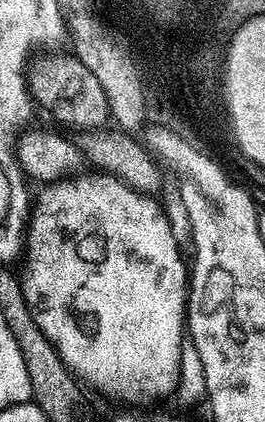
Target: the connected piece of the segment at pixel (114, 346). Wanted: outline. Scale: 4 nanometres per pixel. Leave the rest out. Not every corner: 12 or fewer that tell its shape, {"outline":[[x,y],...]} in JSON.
{"outline":[[43,185],[27,308],[75,378],[178,389],[188,266],[151,195]]}

